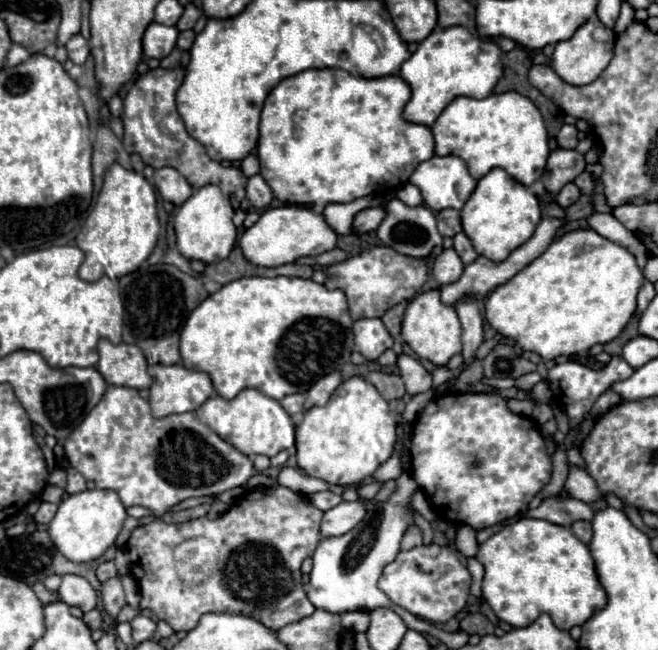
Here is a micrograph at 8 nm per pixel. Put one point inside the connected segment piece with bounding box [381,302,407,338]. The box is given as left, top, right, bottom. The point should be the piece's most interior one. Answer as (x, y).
(392, 318)

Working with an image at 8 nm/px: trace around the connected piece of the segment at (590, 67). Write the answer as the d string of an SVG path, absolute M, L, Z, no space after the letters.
M597 18L587 20L569 40L563 40L555 46L553 58L551 58L551 68L567 82L573 86L585 86L593 82L609 64L613 56L613 44L615 44L615 32L605 28Z

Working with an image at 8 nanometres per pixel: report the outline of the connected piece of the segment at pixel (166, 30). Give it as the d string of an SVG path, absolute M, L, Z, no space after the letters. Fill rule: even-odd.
M153 22L145 30L145 36L143 36L143 54L145 54L145 58L161 60L161 58L169 56L171 50L175 48L175 44L177 44L177 36L179 36L177 28Z

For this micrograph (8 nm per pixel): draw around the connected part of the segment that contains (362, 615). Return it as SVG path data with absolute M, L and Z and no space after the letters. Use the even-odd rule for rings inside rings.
M345 612L341 614L341 622L351 632L367 632L369 628L369 612Z

